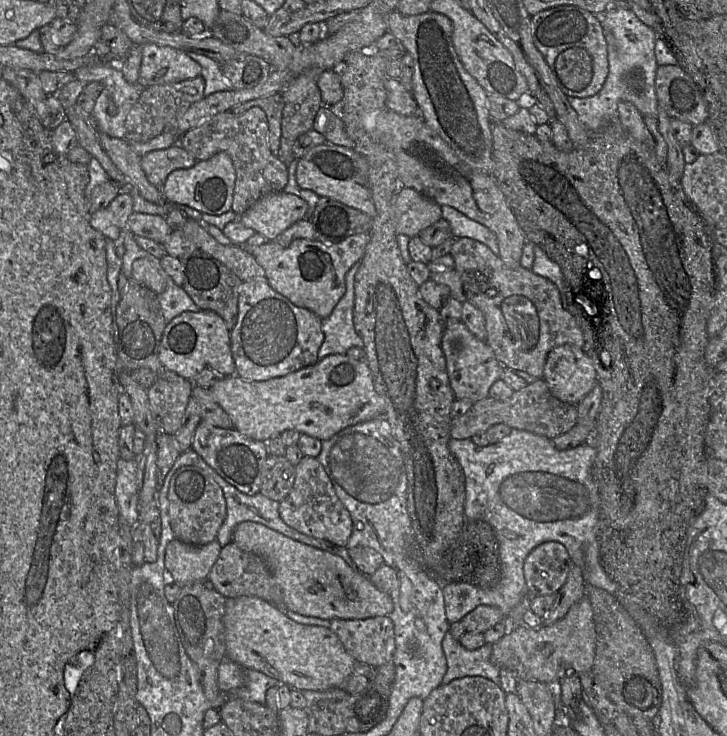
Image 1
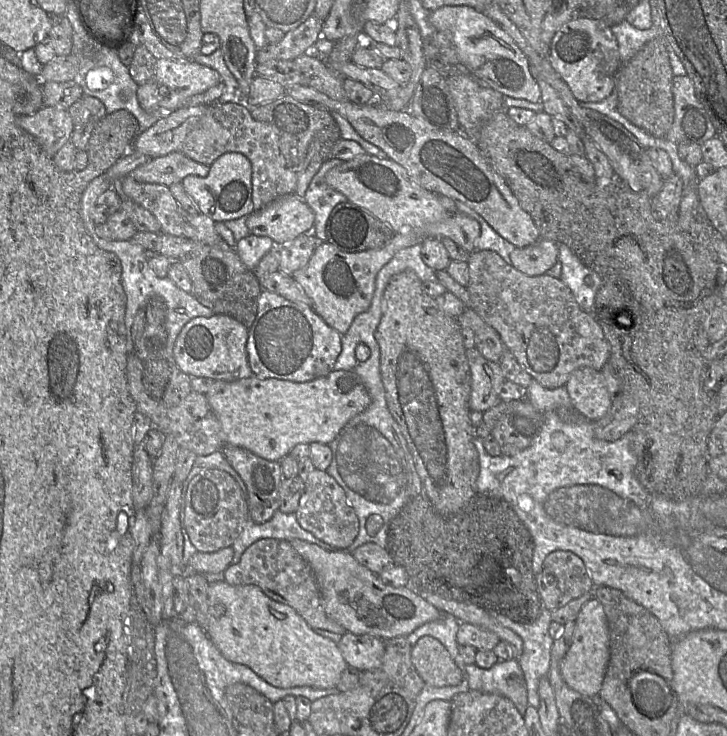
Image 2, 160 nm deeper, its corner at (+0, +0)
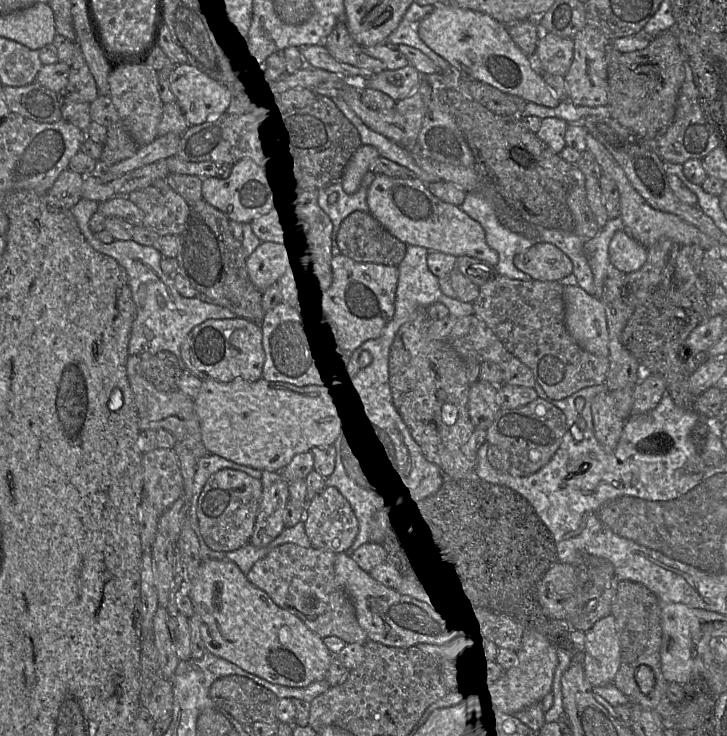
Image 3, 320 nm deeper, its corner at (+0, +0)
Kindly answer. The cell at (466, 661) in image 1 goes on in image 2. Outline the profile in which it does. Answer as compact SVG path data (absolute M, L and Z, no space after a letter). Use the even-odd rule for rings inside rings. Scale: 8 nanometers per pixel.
M498 660L492 667L484 669L475 663L463 666L464 681L471 690L498 694L509 699L523 715L529 706L528 692L519 660Z

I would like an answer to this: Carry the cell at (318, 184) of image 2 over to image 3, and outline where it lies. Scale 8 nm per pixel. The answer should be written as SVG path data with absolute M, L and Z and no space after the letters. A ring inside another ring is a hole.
M368 173L359 190L351 195L344 192L341 181L321 188L321 202L332 222L332 238L334 240L342 221L349 214L355 211L368 212L367 187L372 180L373 174Z

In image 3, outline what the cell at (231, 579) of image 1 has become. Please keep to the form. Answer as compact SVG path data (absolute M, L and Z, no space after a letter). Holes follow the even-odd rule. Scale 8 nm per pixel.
M285 543L271 549L264 558L258 560L246 577L251 584L264 591L277 606L295 614L322 639L336 636L347 644L359 643L364 645L369 641L367 634L357 621L352 601L335 579L335 555L335 553L323 549L303 548L296 544Z

